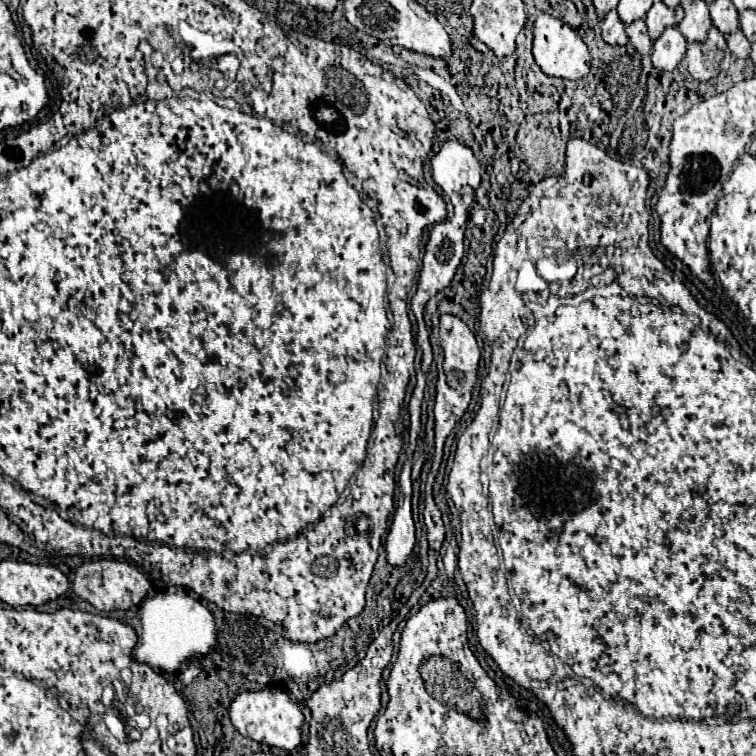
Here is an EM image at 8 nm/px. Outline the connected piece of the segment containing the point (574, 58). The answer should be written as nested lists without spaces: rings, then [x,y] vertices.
[[[539,15],[533,27],[533,57],[541,71],[549,77],[561,79],[581,79],[589,73],[589,51],[583,39],[567,23],[553,15]]]

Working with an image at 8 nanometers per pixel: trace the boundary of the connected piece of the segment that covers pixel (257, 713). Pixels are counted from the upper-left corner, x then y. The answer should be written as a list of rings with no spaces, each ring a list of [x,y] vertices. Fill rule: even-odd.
[[[265,689],[265,691],[247,691],[233,699],[231,703],[231,723],[235,729],[253,741],[265,741],[269,747],[279,747],[285,751],[293,751],[301,743],[301,725],[303,713],[291,697],[279,689]]]

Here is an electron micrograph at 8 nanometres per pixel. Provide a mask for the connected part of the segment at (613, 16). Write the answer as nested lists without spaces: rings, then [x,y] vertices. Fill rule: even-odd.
[[[609,11],[607,17],[601,23],[601,35],[603,41],[609,45],[627,45],[627,35],[625,35],[625,25],[621,23],[617,11]]]

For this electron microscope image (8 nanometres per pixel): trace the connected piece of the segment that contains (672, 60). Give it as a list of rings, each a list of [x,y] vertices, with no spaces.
[[[669,27],[655,41],[651,63],[659,71],[673,71],[683,61],[685,51],[687,51],[687,41],[683,39],[681,31],[677,27]]]

